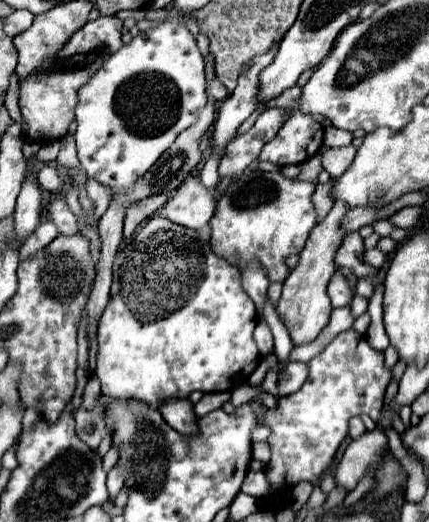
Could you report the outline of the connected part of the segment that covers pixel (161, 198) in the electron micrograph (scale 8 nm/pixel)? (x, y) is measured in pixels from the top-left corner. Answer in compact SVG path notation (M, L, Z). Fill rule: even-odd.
M159 193L155 197L145 197L143 201L135 201L125 215L125 229L123 229L123 237L129 237L139 223L143 223L147 217L151 217L157 209L161 209L167 201L167 193Z

